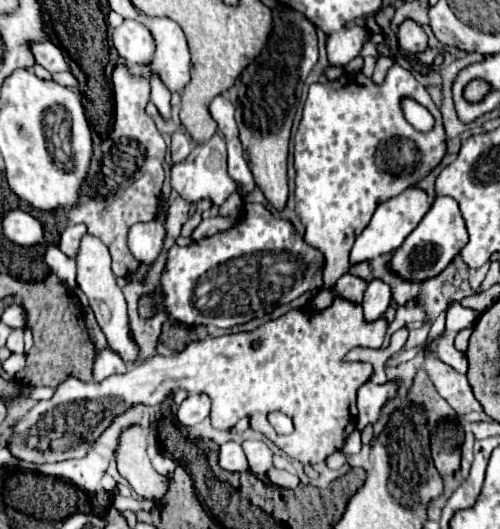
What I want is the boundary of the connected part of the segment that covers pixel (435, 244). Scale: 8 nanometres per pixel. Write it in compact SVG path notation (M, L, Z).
M441 196L441 198L435 198L431 210L423 216L419 226L395 250L387 268L405 280L423 282L423 280L439 276L451 264L451 260L463 250L467 242L469 242L469 234L465 228L465 220L459 212L457 200L449 196Z

